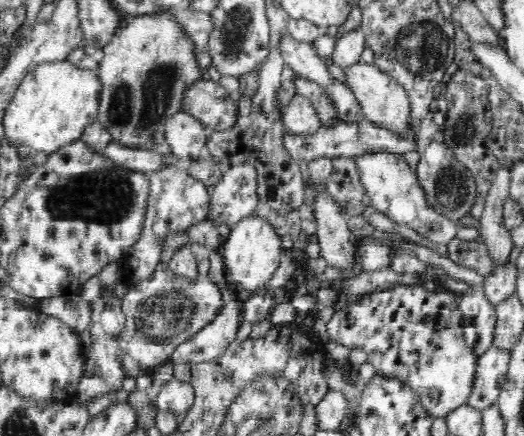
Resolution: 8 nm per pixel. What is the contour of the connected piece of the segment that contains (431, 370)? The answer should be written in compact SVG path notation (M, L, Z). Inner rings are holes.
M395 284L394 288L389 290L381 290L378 292L367 293L359 298L359 300L347 301L340 304L335 308L335 312L329 322L326 323L329 340L334 340L343 346L348 346L350 349L354 347L362 348L366 353L368 360L367 362L375 367L377 375L385 375L386 377L394 377L400 379L407 384L407 387L411 388L415 395L419 398L421 405L427 411L427 415L433 420L435 418L446 418L447 415L457 410L460 406L463 406L468 401L469 396L472 392L472 384L474 382L475 366L478 360L478 356L475 355L474 350L466 344L464 335L462 332L462 312L457 309L457 301L453 297L453 293L447 292L444 289L437 289L429 291L421 285L401 285Z

